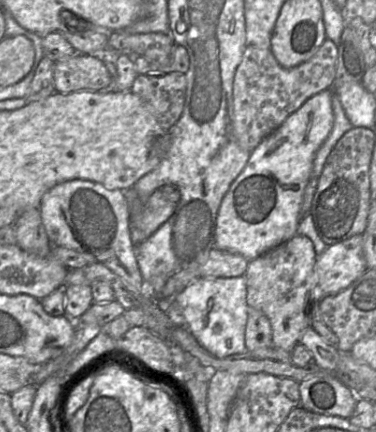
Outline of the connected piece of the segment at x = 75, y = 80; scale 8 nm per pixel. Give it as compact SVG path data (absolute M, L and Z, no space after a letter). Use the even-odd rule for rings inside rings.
M75 53L55 62L54 86L57 93L98 92L112 81L113 77L105 66L104 58Z

